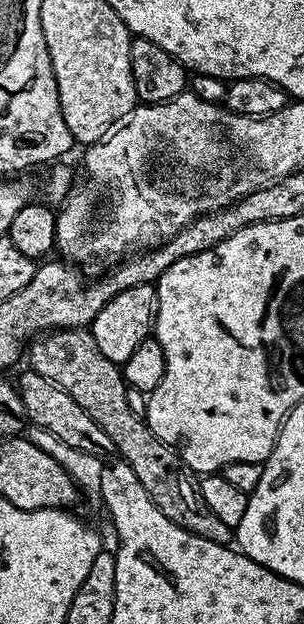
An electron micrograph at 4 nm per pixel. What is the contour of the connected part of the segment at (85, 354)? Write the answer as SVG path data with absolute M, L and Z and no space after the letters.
M89 328L81 329L55 329L45 335L39 335L29 342L28 357L30 353L29 368L33 372L44 375L60 391L68 391L100 427L104 427L108 439L112 439L114 453L121 460L132 467L136 474L136 479L140 479L140 484L144 491L184 531L192 535L200 535L212 543L220 543L229 546L232 541L232 531L212 511L208 511L208 506L204 499L200 499L198 482L194 472L182 461L181 452L175 446L164 443L150 430L143 418L132 412L132 407L128 407L128 388L122 371L119 366L112 363L112 359L106 358L96 347L96 339L91 335Z

